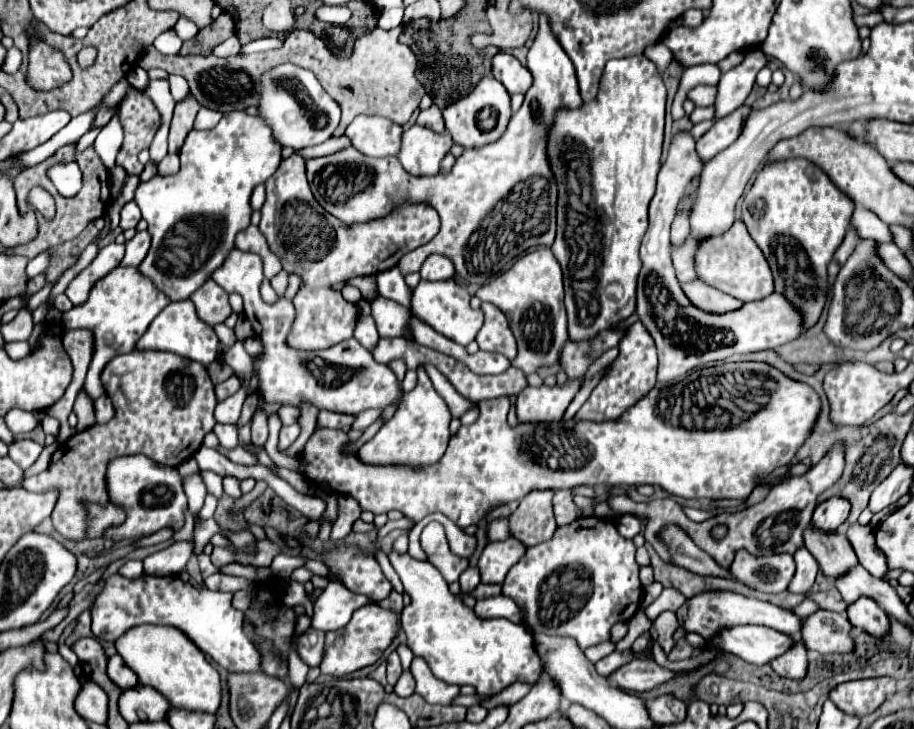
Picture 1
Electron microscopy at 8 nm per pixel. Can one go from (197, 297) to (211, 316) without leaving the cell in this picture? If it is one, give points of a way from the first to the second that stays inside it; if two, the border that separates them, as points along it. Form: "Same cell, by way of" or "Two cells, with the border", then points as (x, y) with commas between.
Same cell, by way of (206, 308)

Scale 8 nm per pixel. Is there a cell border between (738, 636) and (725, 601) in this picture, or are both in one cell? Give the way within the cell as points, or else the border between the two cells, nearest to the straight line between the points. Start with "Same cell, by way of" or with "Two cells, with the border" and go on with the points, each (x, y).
Two cells, with the border (708, 641), (712, 636), (718, 635), (719, 631), (722, 631), (724, 628), (734, 626), (760, 625), (777, 630)

